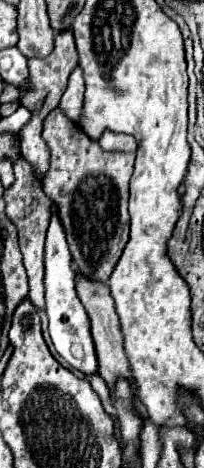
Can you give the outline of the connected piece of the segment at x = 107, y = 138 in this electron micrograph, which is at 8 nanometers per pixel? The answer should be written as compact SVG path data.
M104 130L98 144L108 152L136 152L138 150L138 142L130 138L130 134L118 134L112 130Z

